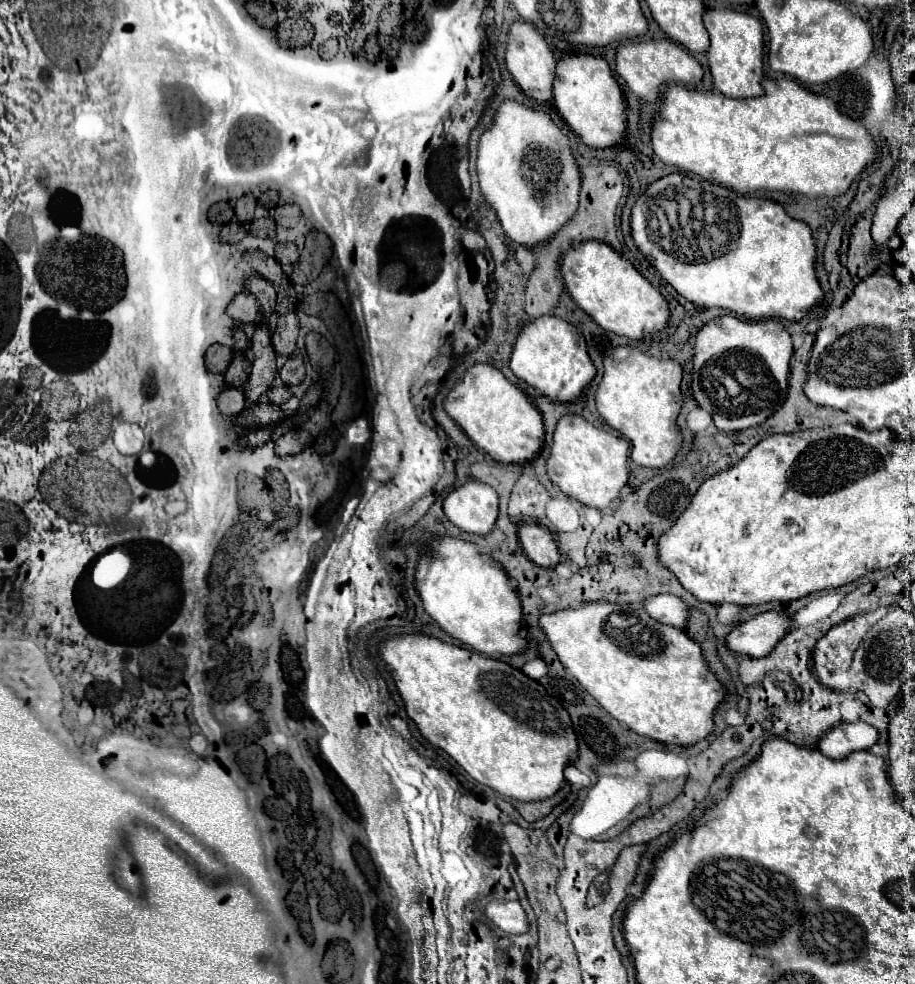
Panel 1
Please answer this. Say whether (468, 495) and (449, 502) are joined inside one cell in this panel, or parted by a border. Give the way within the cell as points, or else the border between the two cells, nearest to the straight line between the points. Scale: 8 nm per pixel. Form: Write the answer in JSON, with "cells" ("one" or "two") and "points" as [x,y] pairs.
{"cells":"one","points":[[459,510]]}

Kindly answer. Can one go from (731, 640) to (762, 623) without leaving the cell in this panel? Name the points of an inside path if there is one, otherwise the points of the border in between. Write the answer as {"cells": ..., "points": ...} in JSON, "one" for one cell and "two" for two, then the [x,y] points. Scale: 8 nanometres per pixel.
{"cells":"one","points":[[769,640]]}

